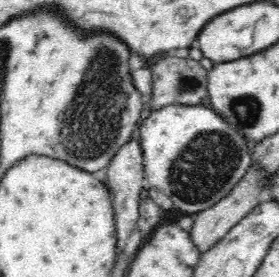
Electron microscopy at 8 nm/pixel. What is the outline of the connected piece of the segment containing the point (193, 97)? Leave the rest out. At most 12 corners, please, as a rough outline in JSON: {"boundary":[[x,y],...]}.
{"boundary":[[180,52],[150,67],[151,110],[201,105],[207,70]]}

